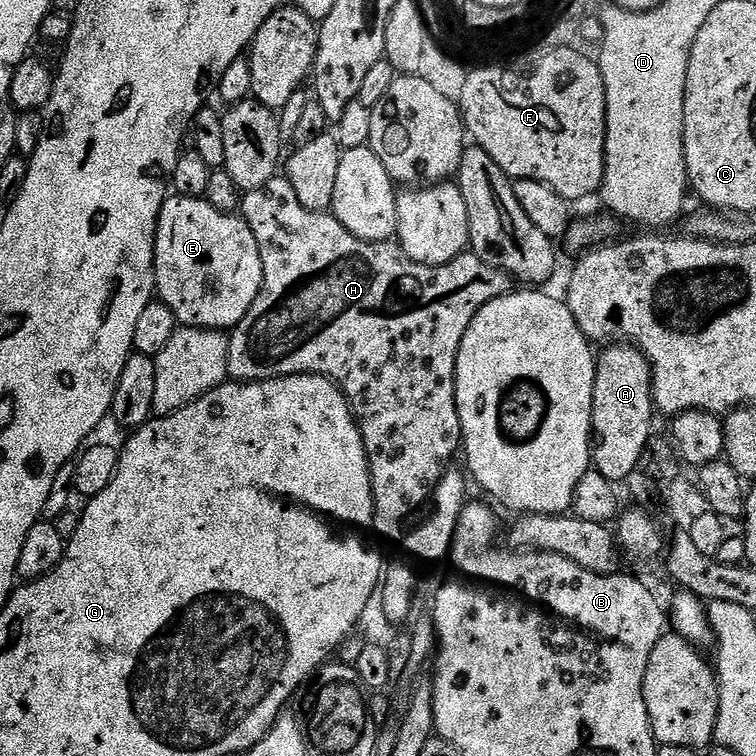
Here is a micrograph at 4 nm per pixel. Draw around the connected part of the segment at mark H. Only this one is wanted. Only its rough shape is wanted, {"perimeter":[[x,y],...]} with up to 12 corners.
{"perimeter":[[243,193],[233,381],[325,376],[399,541],[461,451],[458,350],[514,280]]}

